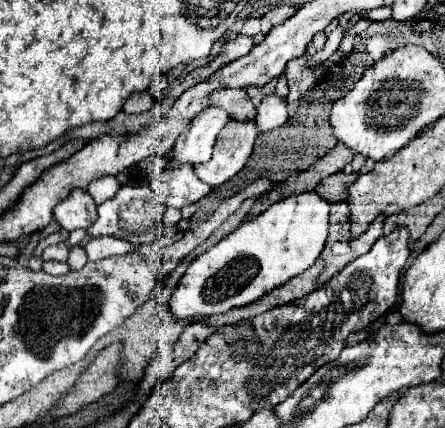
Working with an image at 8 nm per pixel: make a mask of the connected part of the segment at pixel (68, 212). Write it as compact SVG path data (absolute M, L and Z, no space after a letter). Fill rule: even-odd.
M74 192L68 196L68 200L60 202L54 208L54 220L66 232L72 232L76 228L86 230L96 222L96 218L96 204L88 192Z

